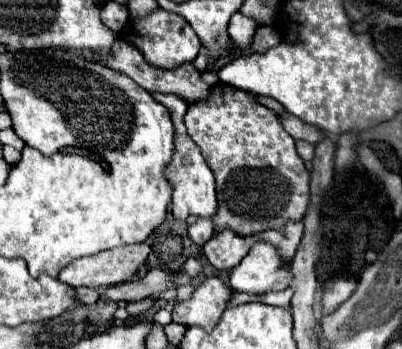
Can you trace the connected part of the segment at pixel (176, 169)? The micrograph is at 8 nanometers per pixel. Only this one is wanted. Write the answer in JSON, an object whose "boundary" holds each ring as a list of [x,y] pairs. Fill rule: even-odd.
{"boundary":[[[154,93],[152,95],[158,103],[162,103],[170,115],[172,115],[172,123],[176,129],[174,141],[174,155],[170,165],[166,165],[164,169],[164,177],[168,179],[168,183],[172,185],[172,215],[176,219],[186,219],[190,215],[198,215],[198,217],[212,217],[216,213],[216,189],[214,189],[214,175],[210,171],[210,167],[206,165],[202,153],[198,151],[198,145],[192,143],[190,135],[186,133],[184,127],[184,115],[188,109],[188,103],[176,95],[162,95],[162,93]]]}

